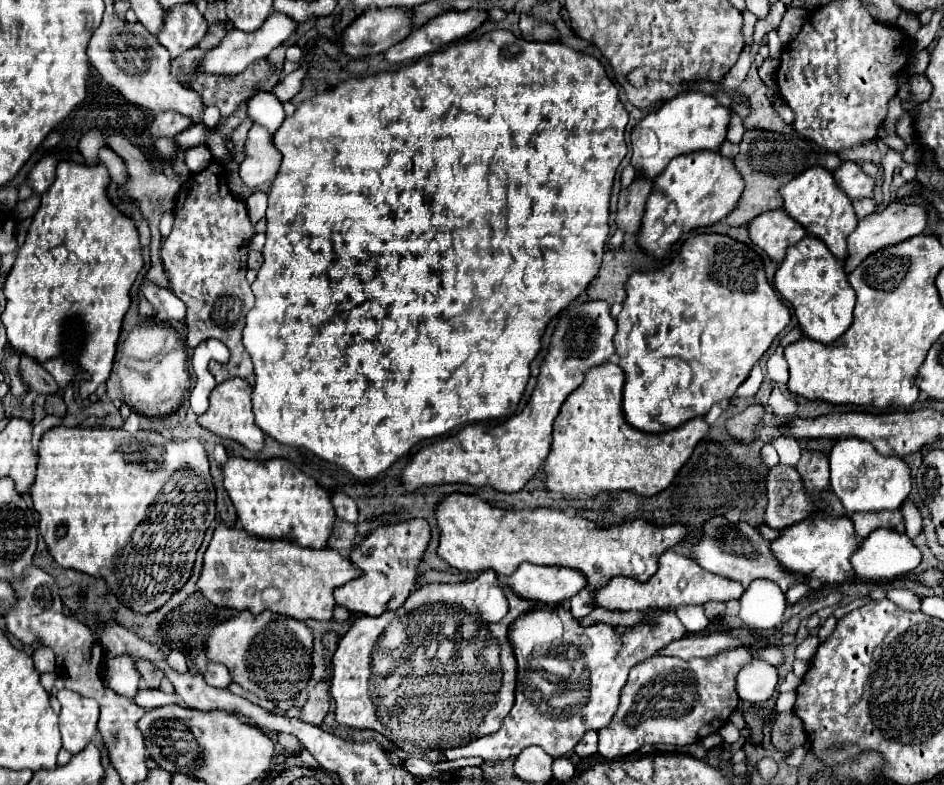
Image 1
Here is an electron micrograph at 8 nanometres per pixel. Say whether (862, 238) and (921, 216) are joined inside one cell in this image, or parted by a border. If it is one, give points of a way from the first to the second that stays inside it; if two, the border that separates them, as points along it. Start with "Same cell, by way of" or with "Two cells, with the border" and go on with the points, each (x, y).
Same cell, by way of (874, 240), (893, 227)

